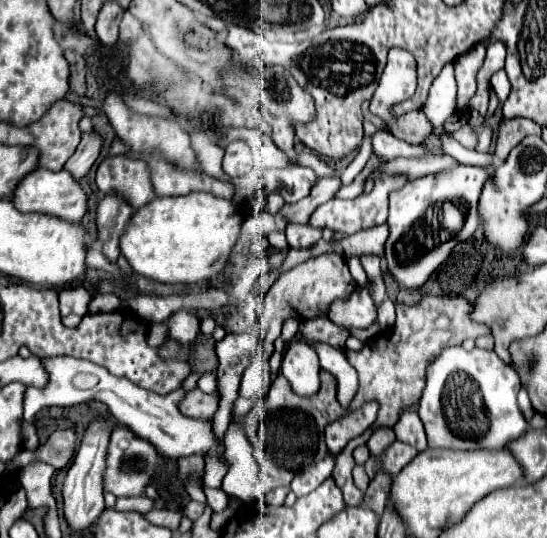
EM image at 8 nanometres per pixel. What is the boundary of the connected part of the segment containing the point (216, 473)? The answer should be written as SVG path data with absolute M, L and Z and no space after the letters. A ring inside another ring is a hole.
M207 455L205 459L205 477L203 477L203 483L207 487L221 487L221 481L227 473L229 465L223 457L217 457L217 455Z

